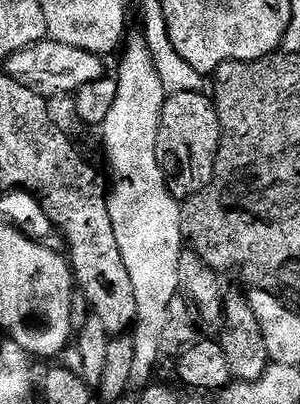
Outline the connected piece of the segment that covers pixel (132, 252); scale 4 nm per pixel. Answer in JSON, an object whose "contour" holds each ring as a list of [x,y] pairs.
{"contour":[[[144,36],[131,37],[124,42],[125,54],[121,57],[121,66],[115,70],[117,78],[115,103],[111,103],[111,111],[108,112],[105,122],[99,126],[99,133],[102,143],[105,144],[105,157],[109,160],[109,169],[113,172],[113,185],[111,181],[111,188],[107,193],[109,214],[115,227],[115,239],[119,242],[119,251],[123,254],[123,263],[127,263],[127,275],[131,275],[131,283],[135,287],[137,320],[131,331],[135,343],[131,379],[134,386],[145,387],[154,380],[153,368],[156,367],[157,360],[162,360],[161,344],[167,324],[167,311],[171,311],[171,299],[178,296],[181,288],[179,259],[183,252],[183,234],[181,205],[170,189],[165,173],[159,165],[159,159],[156,158],[156,140],[162,137],[161,113],[165,109],[167,92],[156,71],[152,53]]]}

